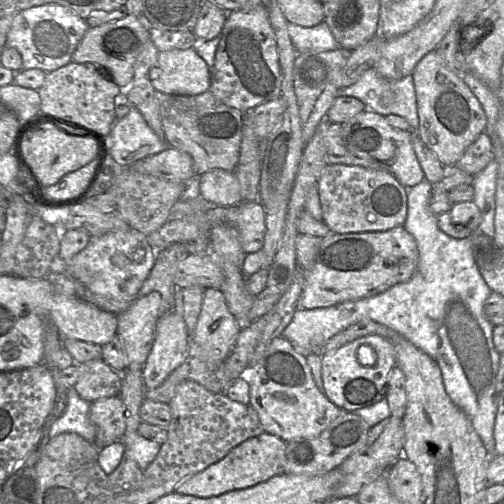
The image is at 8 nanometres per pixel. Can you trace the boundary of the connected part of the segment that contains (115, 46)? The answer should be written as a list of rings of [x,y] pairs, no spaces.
[[[128,14],[125,18],[90,27],[72,54],[72,62],[100,65],[101,76],[125,91],[132,83],[135,64],[144,45],[150,39],[150,28],[142,17]]]

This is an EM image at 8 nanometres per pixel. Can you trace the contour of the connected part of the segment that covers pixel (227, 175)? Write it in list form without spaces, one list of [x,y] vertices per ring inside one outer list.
[[[214,169],[199,178],[200,196],[218,206],[235,206],[242,203],[240,185],[234,171]]]

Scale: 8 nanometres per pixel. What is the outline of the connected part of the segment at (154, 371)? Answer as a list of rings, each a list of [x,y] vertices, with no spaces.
[[[173,310],[164,314],[156,324],[155,338],[142,367],[146,390],[158,387],[187,357],[189,331],[184,320]]]

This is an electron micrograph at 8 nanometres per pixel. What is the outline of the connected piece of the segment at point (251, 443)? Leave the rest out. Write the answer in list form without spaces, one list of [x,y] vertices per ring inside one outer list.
[[[264,432],[242,442],[220,461],[184,479],[174,491],[178,494],[209,498],[255,486],[284,473],[285,449],[285,441]]]

